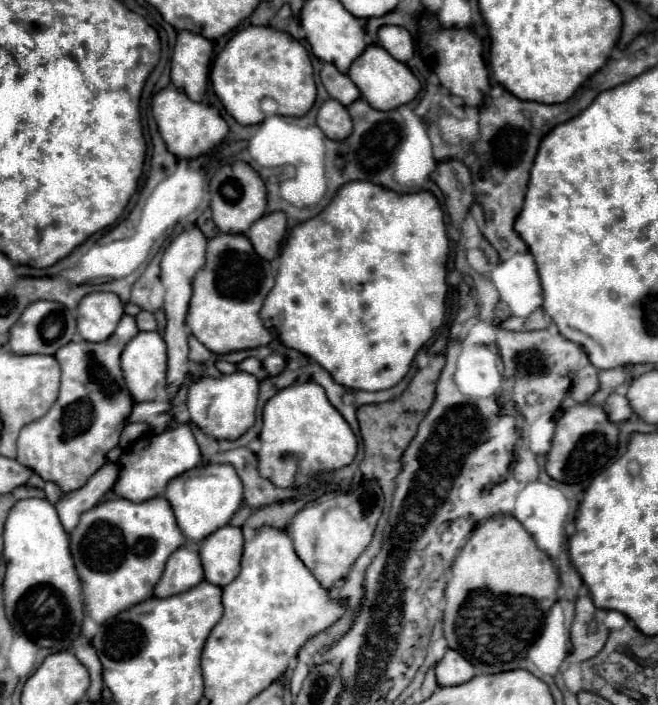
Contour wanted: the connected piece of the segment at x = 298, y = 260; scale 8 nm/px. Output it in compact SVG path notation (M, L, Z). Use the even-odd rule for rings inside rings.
M350 181L338 189L334 199L326 209L322 209L316 217L302 221L292 227L286 245L278 257L280 267L276 275L276 285L268 293L264 307L262 307L262 319L268 327L274 327L280 335L280 341L286 347L292 347L316 363L320 363L326 371L332 373L332 377L346 385L348 389L364 389L364 391L382 391L398 385L406 373L410 371L410 365L416 357L416 353L432 339L436 329L444 321L446 311L446 263L450 253L450 241L446 237L446 225L444 225L444 211L438 205L438 199L430 191L416 191L416 193L396 193L390 189L382 189L382 185L370 185L370 181Z

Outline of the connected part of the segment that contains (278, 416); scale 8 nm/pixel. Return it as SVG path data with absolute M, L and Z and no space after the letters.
M314 381L294 383L280 389L268 399L262 419L262 447L258 451L260 473L278 487L306 487L310 475L342 469L350 465L356 455L358 441L354 431L330 405L324 389Z

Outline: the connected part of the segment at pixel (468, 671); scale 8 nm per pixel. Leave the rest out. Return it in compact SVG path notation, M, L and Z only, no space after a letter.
M448 649L442 661L436 665L436 681L440 687L462 685L476 675L474 667L454 649Z

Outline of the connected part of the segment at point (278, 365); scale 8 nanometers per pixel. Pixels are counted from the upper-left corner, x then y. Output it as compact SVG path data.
M272 353L272 355L268 355L268 357L264 359L264 369L266 369L270 375L278 375L284 367L286 367L286 359L284 359L282 355Z

